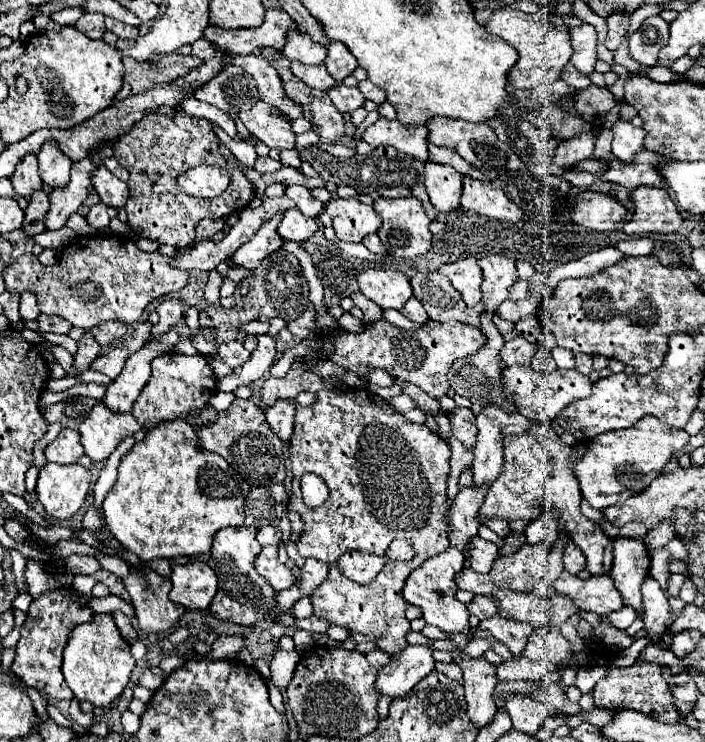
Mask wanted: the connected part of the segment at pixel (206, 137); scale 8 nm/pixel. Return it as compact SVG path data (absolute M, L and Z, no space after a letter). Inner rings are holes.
M175 110L175 116L149 114L149 118L143 118L137 126L133 126L133 130L129 134L125 134L125 138L117 140L117 144L113 146L113 156L117 158L117 162L121 166L125 166L129 170L129 180L127 180L129 200L125 204L125 210L127 210L127 216L129 216L129 226L137 236L149 238L149 240L159 240L161 244L171 244L175 248L185 248L193 242L195 226L203 218L213 218L213 220L227 218L235 212L241 212L245 206L249 206L249 202L255 198L255 188L253 188L251 180L245 176L245 172L241 170L243 164L237 162L237 160L227 160L221 154L219 144L221 144L221 140L213 132L213 124L209 120L189 116L183 110ZM197 164L217 164L217 166L223 166L231 172L233 182L229 184L229 188L219 198L197 198L197 196L185 194L175 184L177 176L181 176L185 170L189 170Z

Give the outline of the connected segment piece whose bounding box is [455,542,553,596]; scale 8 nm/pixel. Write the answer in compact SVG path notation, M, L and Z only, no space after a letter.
M541 542L541 544L523 544L517 552L513 554L507 554L507 556L501 556L493 570L489 574L477 574L473 570L461 570L457 576L455 576L455 582L461 590L469 590L473 594L485 594L485 596L493 596L497 590L501 588L507 588L507 590L513 590L513 592L529 592L543 576L545 576L545 564L547 564L547 554L549 550L553 548L553 544L547 544L547 542Z

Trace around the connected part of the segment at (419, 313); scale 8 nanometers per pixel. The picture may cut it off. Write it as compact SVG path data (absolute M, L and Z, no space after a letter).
M409 298L409 300L405 302L405 306L401 308L401 312L403 312L409 320L413 320L413 322L417 322L417 324L423 324L423 322L429 320L425 308L421 306L421 302L417 302L417 298Z

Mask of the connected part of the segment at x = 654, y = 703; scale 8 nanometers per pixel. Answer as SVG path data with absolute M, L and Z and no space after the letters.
M635 662L629 668L609 666L609 674L603 680L599 680L599 684L595 684L593 696L595 696L595 706L599 706L599 700L619 700L620 709L637 710L637 712L667 724L675 723L679 718L675 704L673 704L669 684L665 682L663 672L657 664Z

